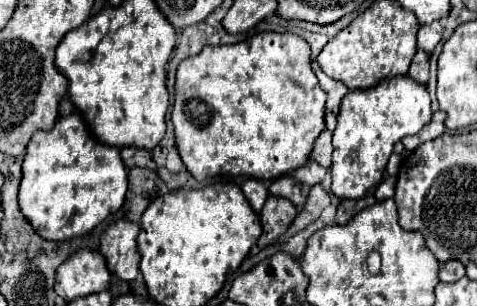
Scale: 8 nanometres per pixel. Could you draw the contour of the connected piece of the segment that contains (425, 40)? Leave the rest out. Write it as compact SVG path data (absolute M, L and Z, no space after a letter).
M440 22L420 26L420 30L418 30L418 48L426 50L426 54L430 54L434 50L434 46L440 42L442 32L444 32L444 28L442 28Z

